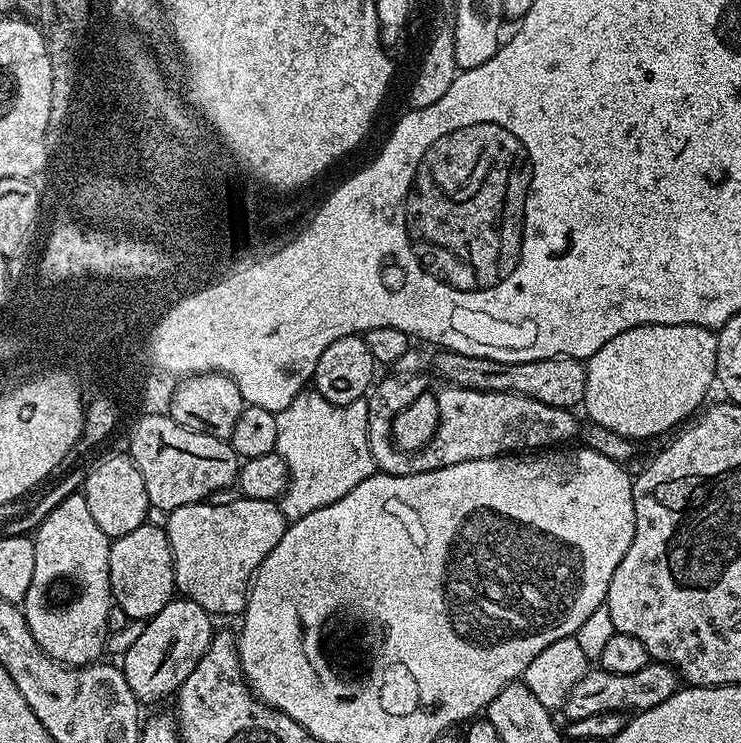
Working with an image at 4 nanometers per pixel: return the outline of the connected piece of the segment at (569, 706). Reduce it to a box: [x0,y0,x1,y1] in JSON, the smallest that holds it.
[562,662,682,721]

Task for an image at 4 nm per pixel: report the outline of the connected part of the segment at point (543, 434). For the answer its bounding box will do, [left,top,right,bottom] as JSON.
[366,376,576,476]

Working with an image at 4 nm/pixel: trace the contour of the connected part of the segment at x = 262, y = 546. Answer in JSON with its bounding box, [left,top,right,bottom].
[166,498,286,617]

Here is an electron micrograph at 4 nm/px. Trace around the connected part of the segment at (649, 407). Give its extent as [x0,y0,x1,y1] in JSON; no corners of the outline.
[582,324,717,442]

